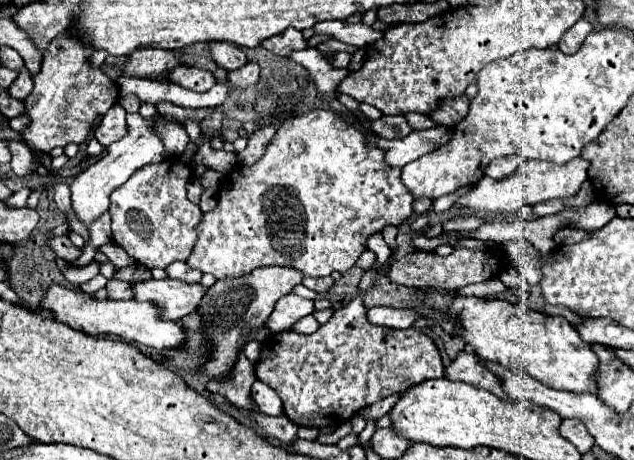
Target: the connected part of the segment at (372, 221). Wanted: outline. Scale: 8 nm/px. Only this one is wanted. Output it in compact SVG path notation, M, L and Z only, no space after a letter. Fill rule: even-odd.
M314 109L310 113L302 113L300 117L296 117L294 121L290 121L290 125L284 125L280 133L274 135L274 139L270 141L270 145L266 147L264 155L250 167L246 165L236 165L230 173L224 175L222 185L218 189L218 205L204 213L200 223L196 225L196 245L190 253L190 257L186 259L186 263L192 269L198 269L202 273L210 273L216 279L228 279L228 277L244 277L250 275L254 269L258 267L266 267L266 265L280 265L280 267L294 267L298 271L302 271L306 277L328 277L332 271L348 271L350 267L354 267L354 263L358 261L358 257L366 251L366 241L372 233L382 231L384 225L400 225L406 219L410 219L412 215L412 201L410 193L406 193L406 189L402 189L402 181L400 181L400 169L386 165L384 161L384 151L380 151L378 147L366 143L364 135L352 125L346 123L342 117L334 115L328 109Z

